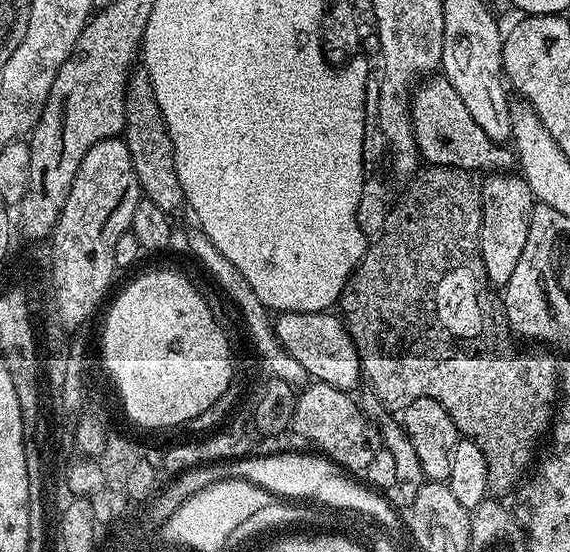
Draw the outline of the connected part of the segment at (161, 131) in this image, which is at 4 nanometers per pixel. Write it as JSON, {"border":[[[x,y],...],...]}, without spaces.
{"border":[[[135,70],[126,87],[125,95],[125,129],[122,138],[128,145],[132,156],[133,168],[143,192],[143,196],[159,205],[166,214],[175,214],[185,204],[183,190],[179,187],[179,178],[175,173],[175,157],[166,122],[163,121],[155,93],[151,87],[150,76],[145,70]]]}

